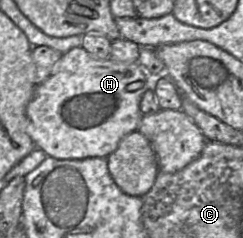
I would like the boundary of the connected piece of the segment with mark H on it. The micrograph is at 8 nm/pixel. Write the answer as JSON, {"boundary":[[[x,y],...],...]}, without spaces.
{"boundary":[[[82,46],[73,48],[57,61],[50,76],[37,85],[26,108],[26,132],[36,148],[56,159],[107,158],[126,135],[137,130],[143,116],[139,109],[141,97],[145,91],[154,89],[159,77],[163,76],[153,75],[139,62],[97,59]]]}

